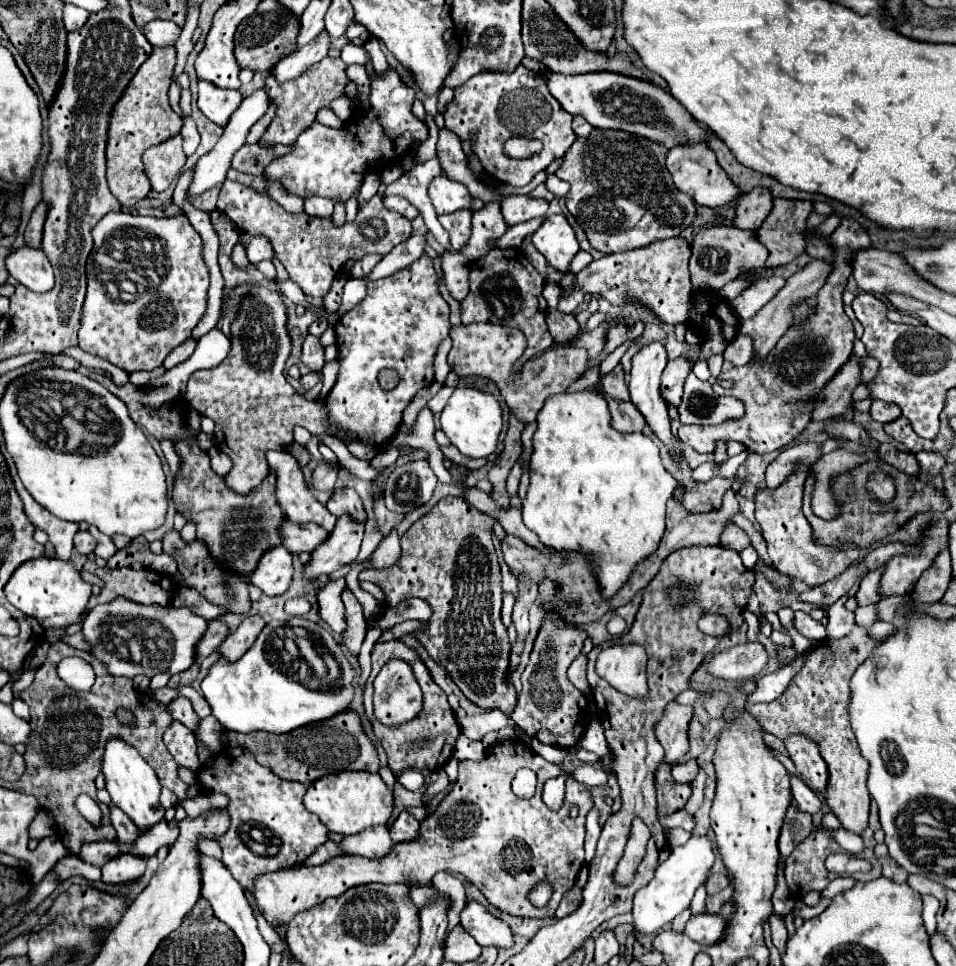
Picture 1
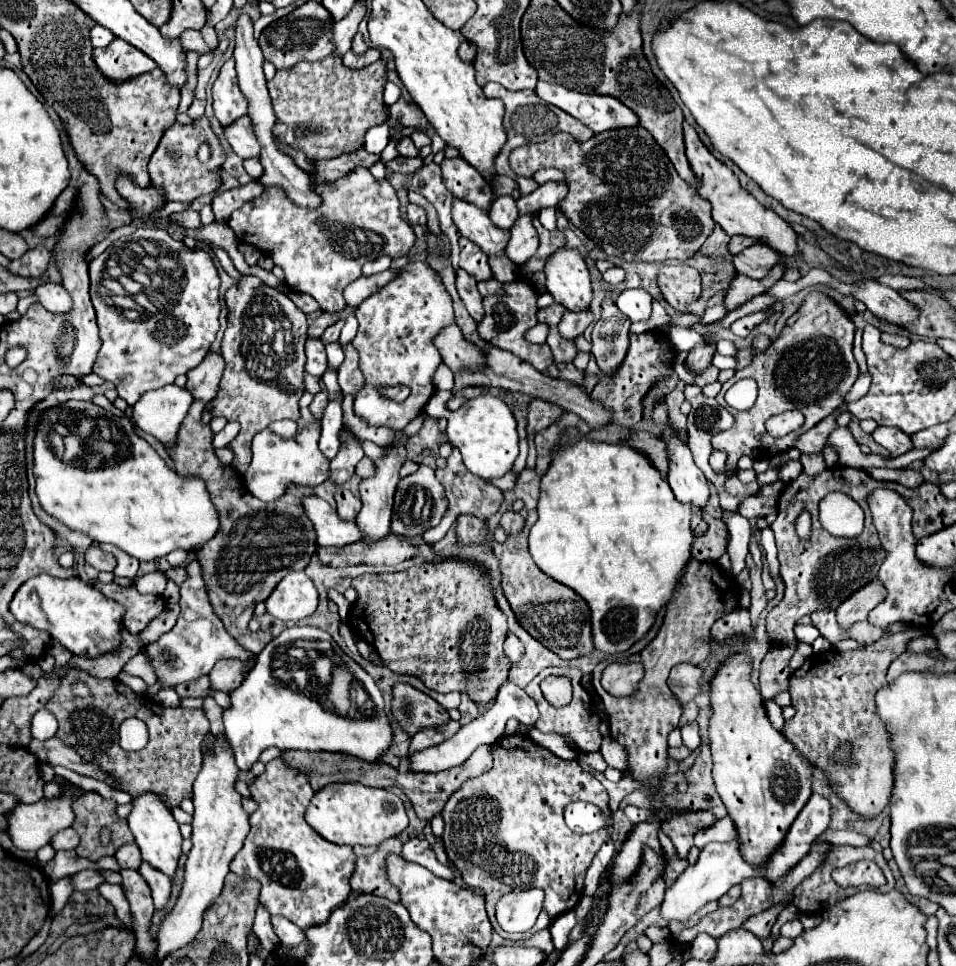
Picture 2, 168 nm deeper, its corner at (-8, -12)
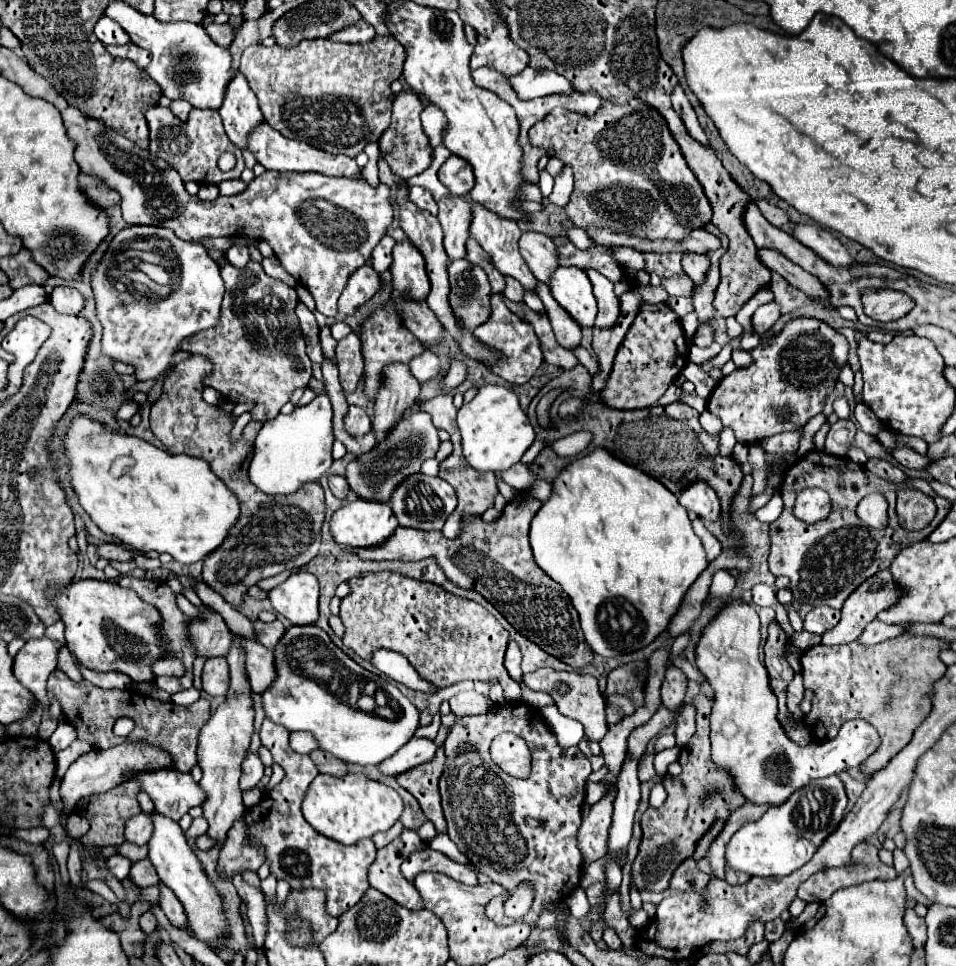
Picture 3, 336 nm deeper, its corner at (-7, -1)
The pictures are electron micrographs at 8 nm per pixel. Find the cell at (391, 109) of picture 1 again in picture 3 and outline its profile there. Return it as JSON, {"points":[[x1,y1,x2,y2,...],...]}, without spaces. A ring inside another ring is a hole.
{"points":[[428,104,422,112,422,126,424,126,426,136,430,138,430,144,440,146,442,144,442,132,446,130,446,116,442,116,442,112,438,112,438,108]]}

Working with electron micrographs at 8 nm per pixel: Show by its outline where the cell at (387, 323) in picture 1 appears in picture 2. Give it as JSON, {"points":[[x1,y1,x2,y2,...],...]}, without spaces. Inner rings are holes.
{"points":[[411,261,403,267,399,277,365,299,355,313,359,331,351,345,359,353,359,369,365,377,365,387,355,395,355,415,365,419,371,427,403,429,423,411,435,393,433,375,441,363,441,355,433,345,433,339,443,327,455,323,451,295,427,263],[391,385,407,385,411,387,411,395,403,403,395,403,379,393,379,387]]}

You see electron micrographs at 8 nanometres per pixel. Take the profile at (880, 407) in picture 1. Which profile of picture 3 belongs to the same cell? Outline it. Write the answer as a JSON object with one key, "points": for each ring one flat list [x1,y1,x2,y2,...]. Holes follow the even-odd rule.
{"points":[[896,448,896,450,892,450,892,454,902,466,912,468,912,470,924,470,934,462,930,456,920,456,910,448],[928,460,930,460,930,464,928,464]]}

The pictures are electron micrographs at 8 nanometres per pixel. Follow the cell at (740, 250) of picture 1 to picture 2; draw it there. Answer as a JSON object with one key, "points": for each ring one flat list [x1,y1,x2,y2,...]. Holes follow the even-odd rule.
{"points":[[755,243,733,257,735,271,751,279,763,279,773,265,779,263,779,255,765,243]]}

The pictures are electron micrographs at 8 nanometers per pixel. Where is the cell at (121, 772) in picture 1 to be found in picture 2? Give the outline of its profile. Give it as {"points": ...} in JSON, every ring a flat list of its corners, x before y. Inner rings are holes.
{"points":[[151,791,141,793,139,797,135,797,131,801,131,805,133,805,133,809,131,809,127,821,129,821,131,833,135,835,135,843,139,843,143,859,149,865,153,865,155,869,159,869,159,871,167,873,169,877,173,877,173,873,177,869,177,859,181,855,181,841,183,841,183,837,179,833,179,825,173,819,169,807,159,799,157,793,151,793]]}

